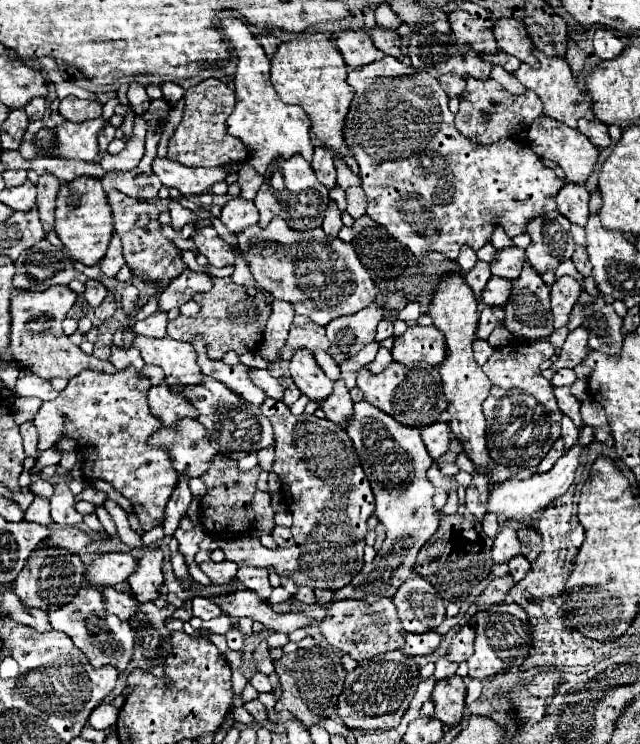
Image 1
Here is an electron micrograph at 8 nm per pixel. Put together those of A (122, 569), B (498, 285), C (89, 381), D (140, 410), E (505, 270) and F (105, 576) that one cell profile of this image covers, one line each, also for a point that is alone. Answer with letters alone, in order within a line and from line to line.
A F
B
C D
E

